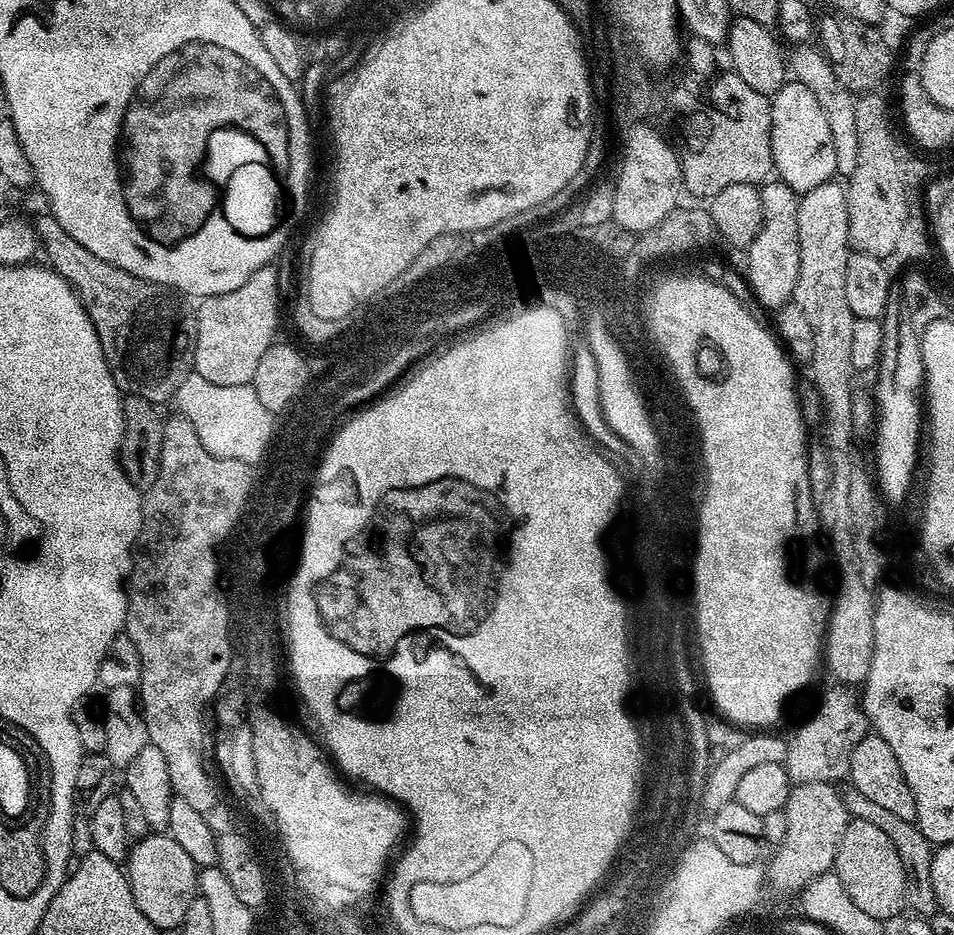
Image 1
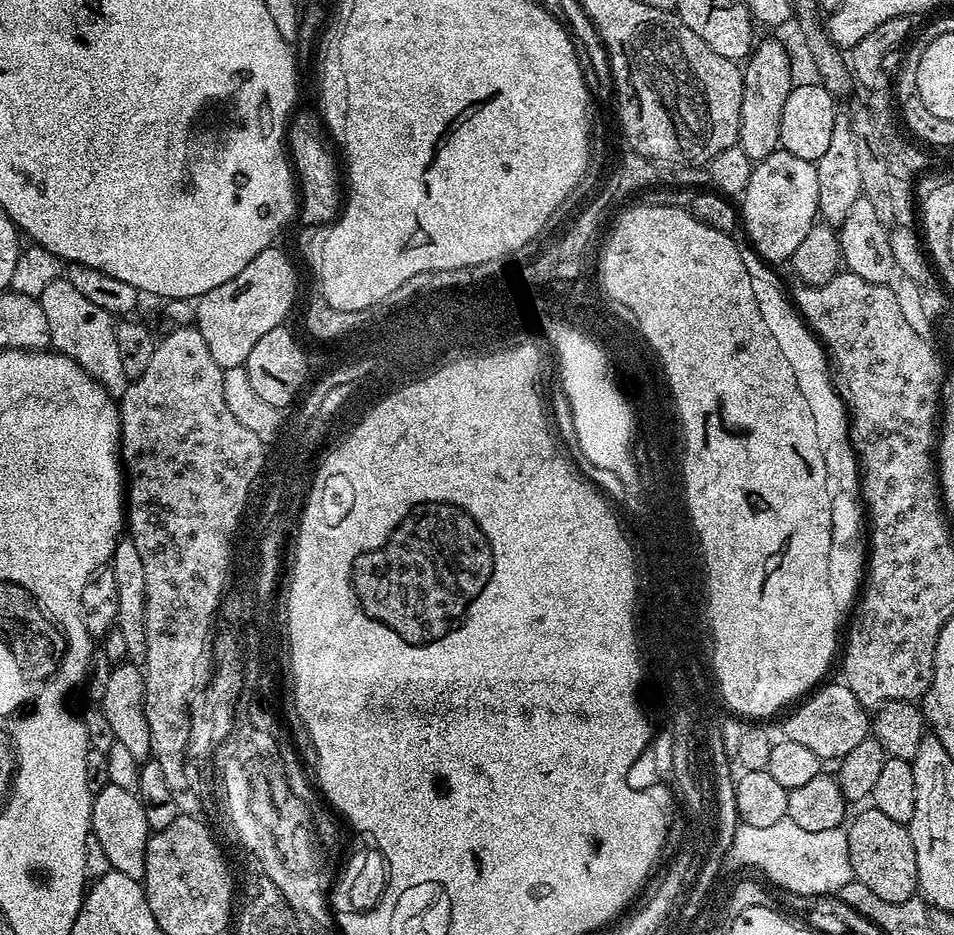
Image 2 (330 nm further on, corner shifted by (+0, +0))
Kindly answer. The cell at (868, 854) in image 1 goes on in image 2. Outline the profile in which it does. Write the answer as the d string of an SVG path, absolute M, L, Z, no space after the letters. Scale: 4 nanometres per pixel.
M868 806L847 825L850 866L855 879L862 881L886 902L906 902L917 895L918 862L914 842L905 825L894 822L882 810Z

